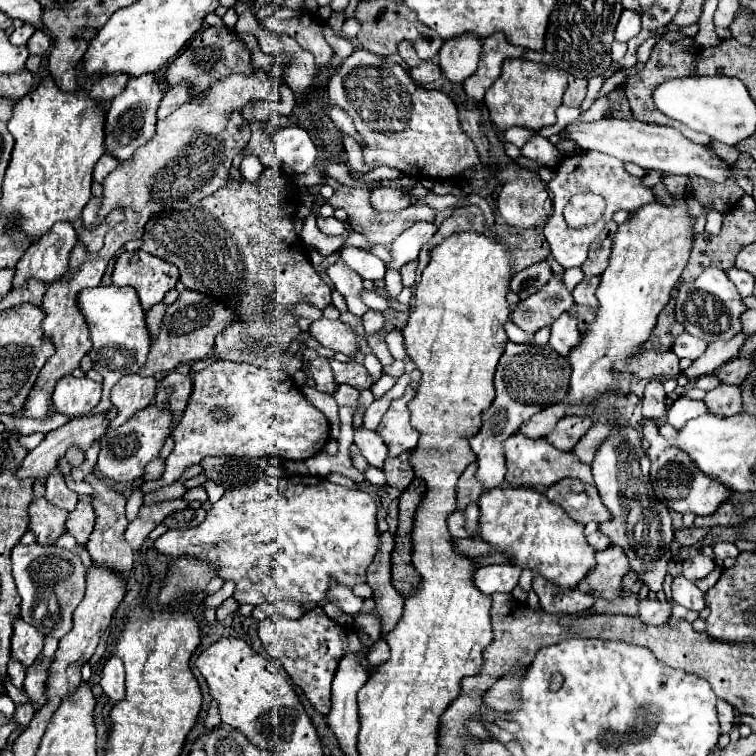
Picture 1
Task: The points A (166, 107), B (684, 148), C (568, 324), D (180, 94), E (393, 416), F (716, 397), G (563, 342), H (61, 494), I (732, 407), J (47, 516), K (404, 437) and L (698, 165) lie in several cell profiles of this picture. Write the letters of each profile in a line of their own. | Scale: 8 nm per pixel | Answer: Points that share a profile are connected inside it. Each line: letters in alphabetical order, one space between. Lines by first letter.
A D
B L
C G
E K
F I
H
J

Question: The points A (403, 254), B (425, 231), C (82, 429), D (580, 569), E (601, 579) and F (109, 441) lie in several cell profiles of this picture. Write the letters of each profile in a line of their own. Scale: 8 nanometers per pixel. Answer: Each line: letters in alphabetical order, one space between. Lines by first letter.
A B
C
D
E
F

